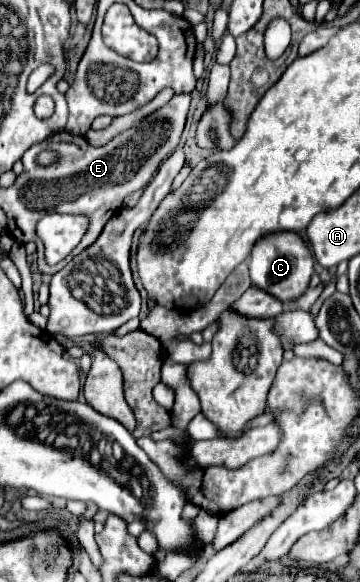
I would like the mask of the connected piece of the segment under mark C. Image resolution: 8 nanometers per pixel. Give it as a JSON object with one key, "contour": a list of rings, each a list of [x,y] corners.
{"contour":[[[278,232],[278,234],[264,236],[262,240],[256,242],[250,254],[252,284],[272,294],[280,302],[284,302],[284,306],[290,304],[294,298],[300,298],[306,292],[312,272],[314,272],[312,252],[306,248],[304,240],[294,232]]]}

